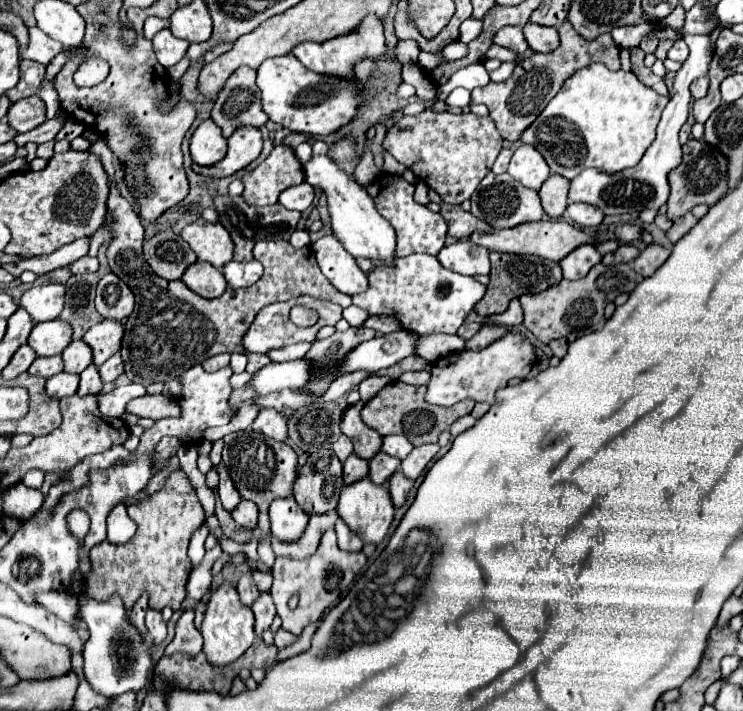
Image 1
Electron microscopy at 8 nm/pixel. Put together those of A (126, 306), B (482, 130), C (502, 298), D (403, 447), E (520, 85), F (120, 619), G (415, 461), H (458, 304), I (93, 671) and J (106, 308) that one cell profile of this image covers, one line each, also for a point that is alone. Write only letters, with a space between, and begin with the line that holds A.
A J
B
C
D
E
F I
G
H

